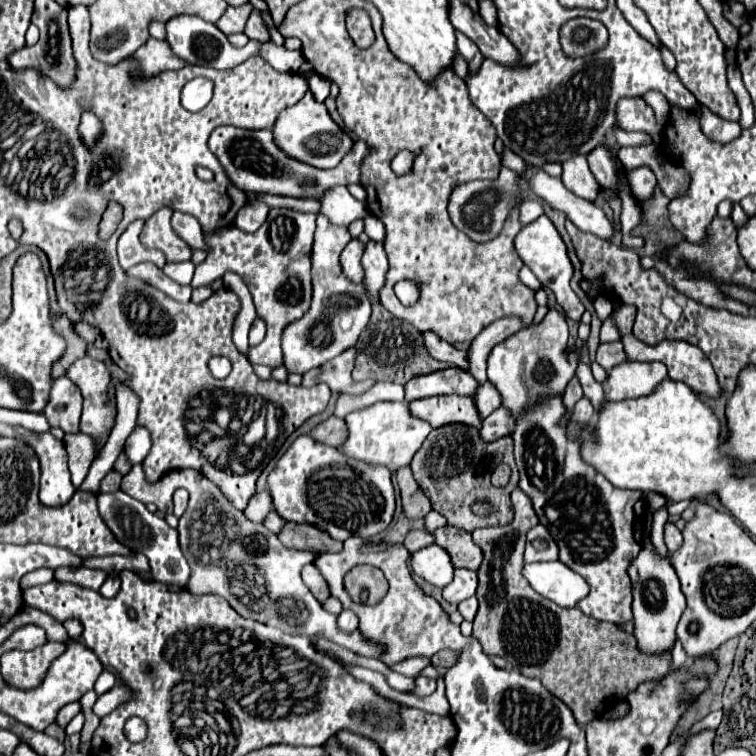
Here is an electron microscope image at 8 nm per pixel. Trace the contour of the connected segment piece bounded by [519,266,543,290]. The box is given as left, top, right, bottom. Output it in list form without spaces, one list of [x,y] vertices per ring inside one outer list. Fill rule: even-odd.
[[[523,266],[523,268],[521,268],[519,278],[521,278],[521,282],[523,282],[523,284],[527,284],[527,286],[529,286],[529,288],[533,288],[533,290],[541,290],[541,288],[543,288],[543,284],[539,284],[539,280],[535,278],[535,274],[533,274],[527,266]]]

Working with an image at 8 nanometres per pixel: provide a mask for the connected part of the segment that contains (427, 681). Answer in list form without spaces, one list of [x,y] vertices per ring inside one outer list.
[[[419,676],[415,680],[415,688],[413,688],[413,694],[415,696],[429,696],[435,692],[435,680],[433,678],[425,678],[425,676]]]

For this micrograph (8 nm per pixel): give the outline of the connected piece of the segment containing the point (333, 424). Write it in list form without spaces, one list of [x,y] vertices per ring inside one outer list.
[[[331,416],[331,418],[327,418],[325,422],[317,424],[317,426],[311,430],[309,436],[311,436],[313,440],[321,442],[321,444],[339,448],[339,446],[343,444],[345,436],[347,436],[347,426],[345,426],[345,422],[343,422],[341,418]]]

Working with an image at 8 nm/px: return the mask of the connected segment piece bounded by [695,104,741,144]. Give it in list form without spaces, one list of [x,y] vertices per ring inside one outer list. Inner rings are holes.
[[[701,104],[695,108],[699,120],[701,120],[701,130],[711,138],[711,140],[717,140],[717,142],[731,142],[739,136],[741,132],[741,126],[739,122],[733,122],[733,120],[723,120],[721,116],[715,116],[709,108],[703,108]]]

